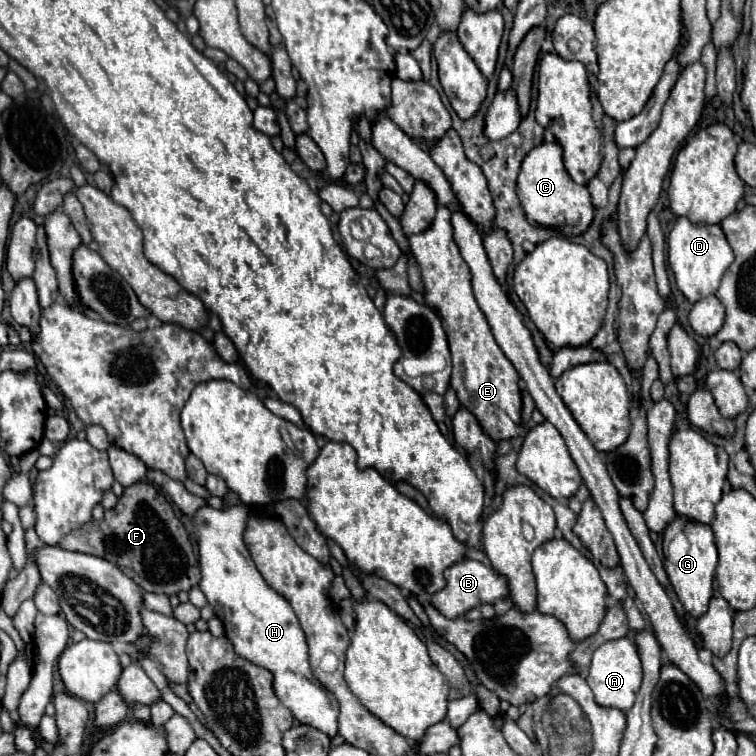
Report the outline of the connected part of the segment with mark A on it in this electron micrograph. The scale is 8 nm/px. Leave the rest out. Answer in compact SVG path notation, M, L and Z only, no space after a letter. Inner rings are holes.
M628 638L604 642L592 656L590 674L588 674L586 682L592 688L596 702L600 706L612 706L612 708L618 708L624 712L630 710L636 700L636 692L640 690L640 684L642 684L642 664L640 664L636 644Z

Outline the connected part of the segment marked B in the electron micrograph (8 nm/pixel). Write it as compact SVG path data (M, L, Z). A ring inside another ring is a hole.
M466 558L458 564L450 566L444 572L444 576L446 576L446 588L432 596L432 604L446 618L464 616L468 610L472 610L480 604L494 604L498 600L508 600L508 582L506 582L506 578L502 574L498 574L494 568L486 568L482 562Z

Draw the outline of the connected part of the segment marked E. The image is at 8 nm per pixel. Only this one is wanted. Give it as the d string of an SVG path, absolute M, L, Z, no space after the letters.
M438 206L432 226L422 234L410 236L410 248L422 270L422 282L426 288L424 300L430 308L438 308L442 314L442 326L446 330L448 346L452 352L450 386L456 390L460 404L478 418L480 426L494 442L520 436L524 432L520 424L520 376L496 344L490 324L476 304L470 284L470 268L460 256L458 244L454 240L450 208Z

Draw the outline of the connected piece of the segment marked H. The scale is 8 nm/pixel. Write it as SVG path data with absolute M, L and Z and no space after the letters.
M238 504L228 510L214 510L210 506L198 510L194 524L200 534L200 590L222 620L226 638L230 638L236 654L272 674L276 698L300 724L308 724L334 738L338 734L338 712L332 708L328 692L310 670L308 644L292 606L264 582L246 550L242 540L246 516L246 504Z

